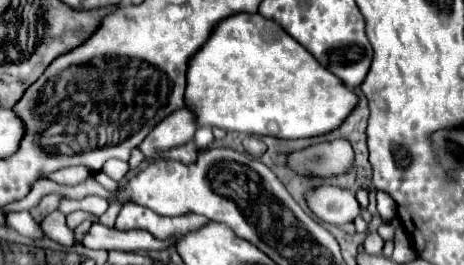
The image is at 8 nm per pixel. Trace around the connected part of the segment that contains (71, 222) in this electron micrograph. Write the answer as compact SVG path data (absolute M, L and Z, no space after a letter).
M71 212L71 214L67 214L67 226L73 230L75 226L79 226L81 222L85 222L85 220L89 220L89 222L99 222L99 216L93 216L93 214L89 214L89 212Z

